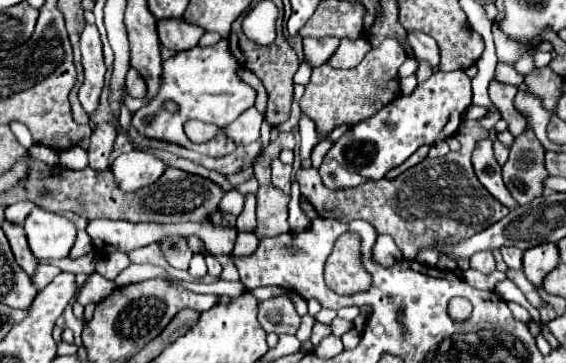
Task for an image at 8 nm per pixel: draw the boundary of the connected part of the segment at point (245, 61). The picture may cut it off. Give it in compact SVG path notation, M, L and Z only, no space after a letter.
M237 18L233 22L233 30L231 30L231 36L229 36L229 48L231 48L231 54L235 54L239 66L243 66L245 70L251 70L265 84L265 88L269 92L269 106L267 106L267 112L265 112L265 120L271 124L271 128L283 124L289 118L289 112L291 112L293 76L295 76L295 72L299 68L297 54L289 48L285 38L277 38L269 46L253 44L251 40L247 40L247 36L241 30L241 18Z

